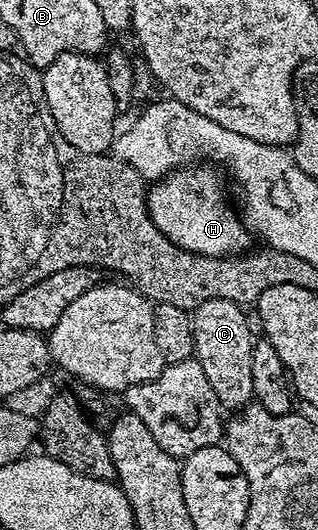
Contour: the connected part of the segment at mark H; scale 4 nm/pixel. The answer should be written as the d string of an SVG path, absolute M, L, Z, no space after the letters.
M184 167L170 171L148 190L149 214L155 227L183 251L204 257L235 257L250 248L251 229L229 206L221 177L213 169Z

